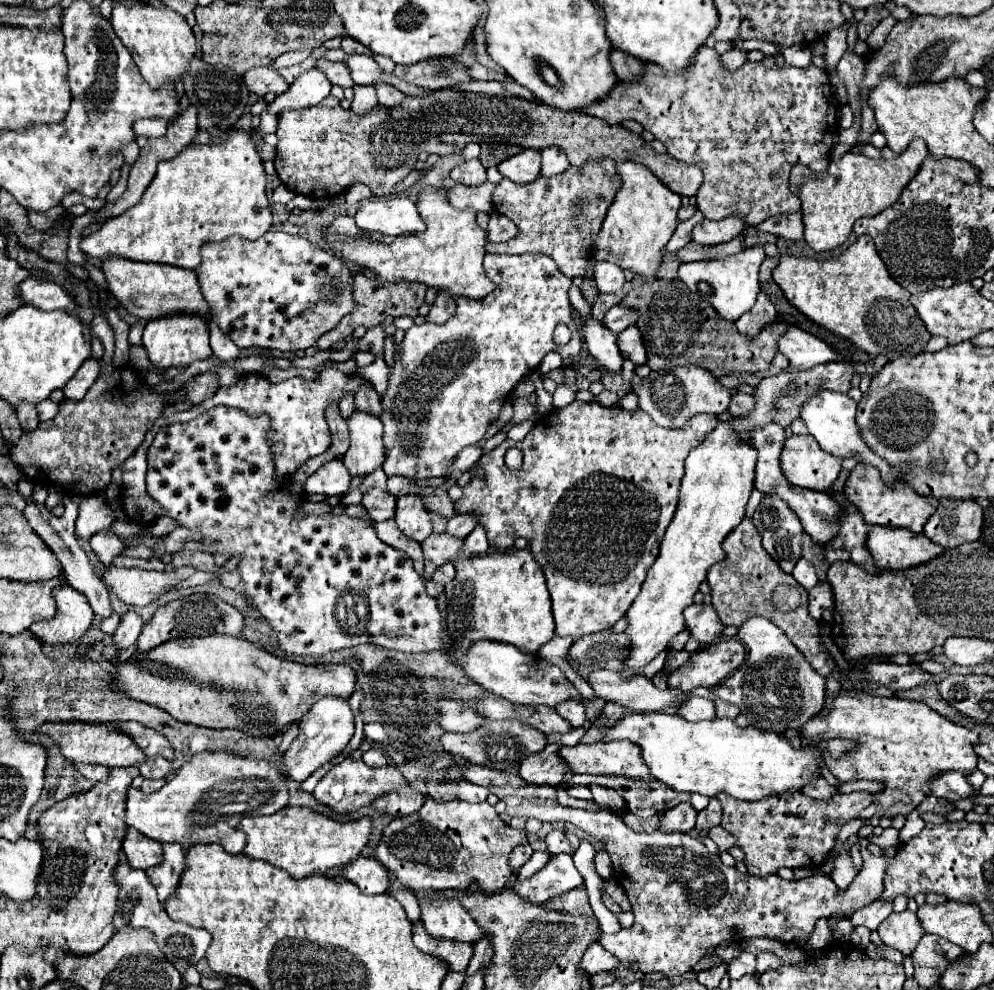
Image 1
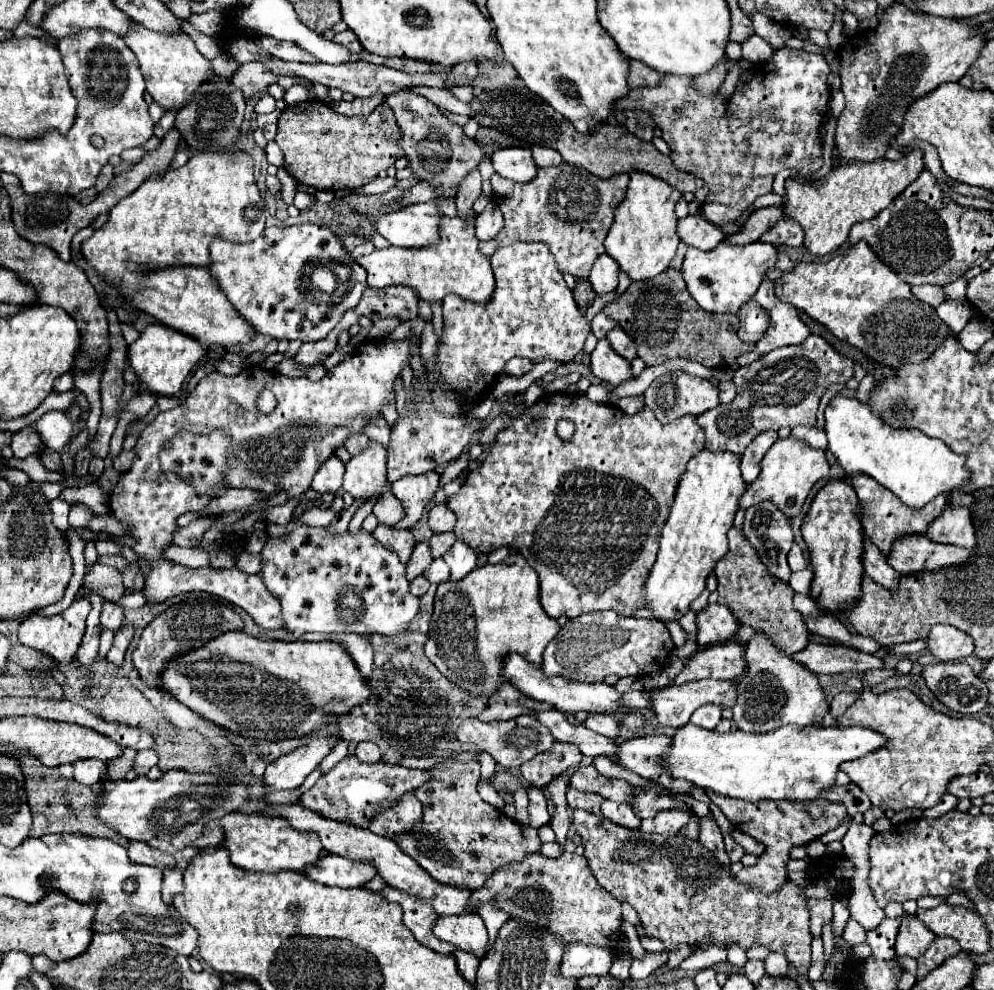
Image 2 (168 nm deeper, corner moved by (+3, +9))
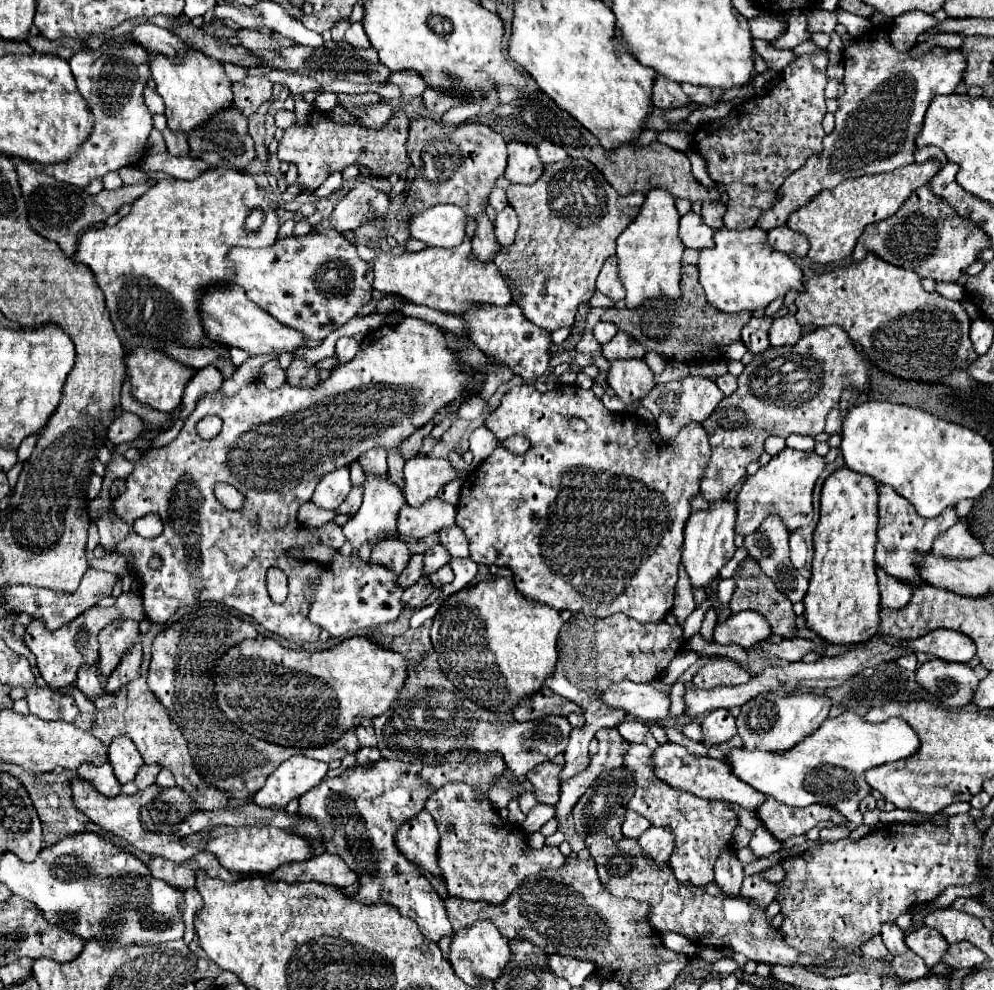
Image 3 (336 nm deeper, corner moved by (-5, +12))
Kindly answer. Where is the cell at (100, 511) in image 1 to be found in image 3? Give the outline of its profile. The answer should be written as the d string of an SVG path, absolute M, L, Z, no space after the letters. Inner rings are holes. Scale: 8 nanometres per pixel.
M89 666L89 670L81 670L79 678L77 678L77 688L85 694L87 700L95 702L101 694L103 694L103 686L95 674L97 666Z

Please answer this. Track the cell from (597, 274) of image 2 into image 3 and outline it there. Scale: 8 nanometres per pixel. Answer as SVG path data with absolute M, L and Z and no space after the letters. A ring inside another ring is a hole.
M613 256L605 260L605 266L597 278L597 290L615 302L625 298L625 290L623 290L621 282L617 282L617 260Z

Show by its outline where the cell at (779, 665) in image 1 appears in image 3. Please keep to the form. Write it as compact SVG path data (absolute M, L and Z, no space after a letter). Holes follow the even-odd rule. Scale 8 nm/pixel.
M791 692L791 694L759 694L741 706L737 718L737 730L747 750L763 752L787 752L801 740L811 736L827 718L831 702L815 692Z

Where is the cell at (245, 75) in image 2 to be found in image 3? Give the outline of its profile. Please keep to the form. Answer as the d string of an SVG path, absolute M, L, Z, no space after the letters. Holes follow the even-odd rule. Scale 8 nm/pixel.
M245 76L241 82L233 84L235 92L235 106L241 114L251 116L257 112L257 108L271 100L271 82L265 76Z

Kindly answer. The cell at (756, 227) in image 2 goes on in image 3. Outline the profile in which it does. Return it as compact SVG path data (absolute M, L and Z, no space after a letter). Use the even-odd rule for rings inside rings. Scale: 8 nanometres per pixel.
M883 28L865 32L845 48L845 94L837 98L835 128L825 134L821 154L811 156L801 170L785 180L773 208L759 218L763 230L783 226L791 212L811 202L819 192L831 190L845 180L891 172L915 162L915 138L923 128L925 112L935 96L951 94L955 90L965 72L965 62L961 62L957 50L949 50L943 56L931 52L917 58L909 56L909 52L897 52L891 46L887 30Z

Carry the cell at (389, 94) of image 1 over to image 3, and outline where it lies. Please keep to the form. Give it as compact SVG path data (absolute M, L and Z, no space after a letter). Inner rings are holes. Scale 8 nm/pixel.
M415 118L409 126L407 154L415 166L415 180L407 192L403 210L395 212L395 220L401 224L409 224L409 220L435 204L461 206L467 216L477 220L489 204L489 194L497 178L507 168L505 140L483 124L443 126L435 120Z

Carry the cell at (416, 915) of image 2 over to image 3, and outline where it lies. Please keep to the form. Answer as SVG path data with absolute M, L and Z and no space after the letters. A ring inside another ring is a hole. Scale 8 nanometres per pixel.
M487 756L471 764L447 762L443 766L379 760L371 766L355 766L337 778L325 778L299 798L297 814L315 820L323 834L325 850L343 858L359 876L359 890L351 896L355 902L391 904L403 916L413 918L427 940L439 942L443 936L453 934L445 914L445 902L419 868L397 850L395 834L401 824L409 822L423 810L425 800L443 784L465 782L477 792L477 798L485 798L485 794L497 784L497 778L505 774L507 766L501 756Z

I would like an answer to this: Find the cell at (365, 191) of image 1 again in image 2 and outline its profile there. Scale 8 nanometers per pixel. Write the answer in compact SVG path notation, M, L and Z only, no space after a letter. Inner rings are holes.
M375 177L375 179L371 179L369 183L353 189L353 193L355 193L355 195L375 195L375 193L385 193L385 191L389 191L389 189L395 187L395 185L397 185L397 177L385 177L385 179Z

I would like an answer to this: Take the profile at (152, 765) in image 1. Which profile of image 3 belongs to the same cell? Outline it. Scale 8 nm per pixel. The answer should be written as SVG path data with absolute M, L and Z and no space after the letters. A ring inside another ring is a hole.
M143 766L141 770L139 770L139 774L135 776L135 786L137 786L137 790L145 790L147 786L151 786L151 784L155 784L155 778L157 778L157 774L159 774L159 766Z

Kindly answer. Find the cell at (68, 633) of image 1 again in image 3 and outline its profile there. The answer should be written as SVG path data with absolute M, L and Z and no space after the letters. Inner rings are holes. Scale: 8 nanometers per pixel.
M133 590L124 591L118 598L115 605L111 608L99 608L99 606L93 606L89 610L85 610L81 616L77 616L75 620L71 620L69 624L61 626L59 630L55 632L49 632L45 630L45 624L43 622L31 622L27 626L27 632L25 632L25 644L27 648L35 654L37 658L37 666L39 666L39 672L43 676L43 680L47 682L49 688L67 688L67 686L73 686L75 680L77 680L77 672L83 668L83 666L91 666L97 662L99 658L99 642L97 642L97 636L99 632L109 626L111 622L115 620L141 620L145 618L145 612L143 612L143 606L141 606L141 598L137 592Z

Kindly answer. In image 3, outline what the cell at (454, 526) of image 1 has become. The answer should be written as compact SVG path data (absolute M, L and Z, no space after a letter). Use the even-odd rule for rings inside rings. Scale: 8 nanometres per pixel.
M441 544L431 546L425 554L423 554L425 562L423 562L423 576L433 574L435 570L439 570L441 566L449 564L449 554L445 554L445 548Z

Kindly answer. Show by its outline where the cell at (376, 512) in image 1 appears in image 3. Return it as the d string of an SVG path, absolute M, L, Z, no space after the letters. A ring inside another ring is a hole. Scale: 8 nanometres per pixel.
M433 498L433 502L427 502L421 508L411 508L409 504L405 504L397 518L399 534L407 538L425 538L453 526L455 512L455 506L441 498Z

